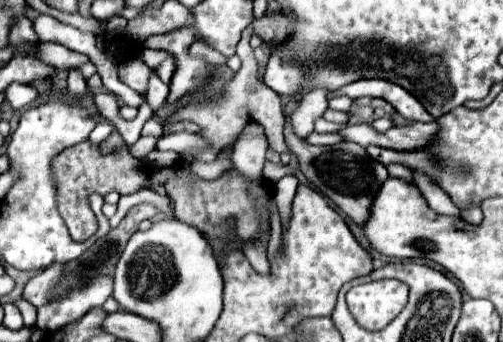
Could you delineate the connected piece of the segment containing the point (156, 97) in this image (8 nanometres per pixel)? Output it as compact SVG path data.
M152 71L152 77L150 77L150 83L148 83L146 101L148 101L148 105L152 107L154 113L164 105L166 97L168 97L168 85L162 83L162 81L158 79L158 75Z

